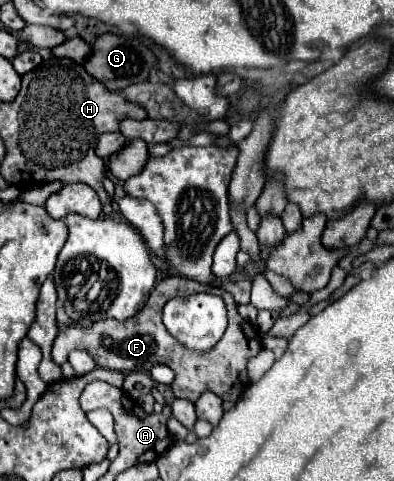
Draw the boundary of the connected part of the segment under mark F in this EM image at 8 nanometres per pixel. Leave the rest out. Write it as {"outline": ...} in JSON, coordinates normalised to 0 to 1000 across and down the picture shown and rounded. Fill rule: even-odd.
{"outline":[[[429,574],[393,593],[378,626],[348,655],[338,655],[317,667],[292,667],[287,659],[277,659],[277,663],[241,667],[231,680],[170,680],[165,688],[155,688],[135,713],[135,734],[129,734],[135,751],[160,759],[170,751],[170,738],[185,726],[211,726],[236,742],[236,751],[251,763],[292,767],[307,775],[327,775],[327,771],[373,775],[393,759],[424,759],[444,771],[444,792],[434,796],[444,825],[464,825],[464,830],[480,830],[495,838],[515,813],[541,813],[566,834],[602,834],[612,825],[612,817],[627,809],[627,800],[622,800],[627,755],[637,742],[647,742],[662,730],[662,709],[657,709],[652,680],[642,672],[622,667],[602,651],[586,609],[576,609],[561,597],[510,593],[510,588],[495,588],[480,580]],[[482,609],[546,609],[571,626],[571,638],[581,647],[581,676],[576,676],[571,696],[525,734],[495,734],[495,730],[480,734],[480,726],[454,717],[429,696],[429,688],[419,684],[419,676],[409,667],[409,642],[414,642],[419,626],[429,626],[444,613],[480,613]]]}

